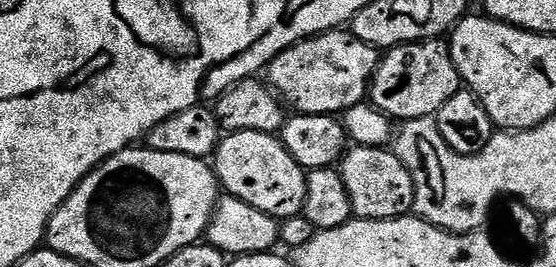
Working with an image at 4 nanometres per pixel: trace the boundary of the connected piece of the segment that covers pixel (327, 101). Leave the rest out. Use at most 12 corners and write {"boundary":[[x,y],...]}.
{"boundary":[[353,32],[303,38],[270,61],[291,111],[367,101],[380,52]]}

